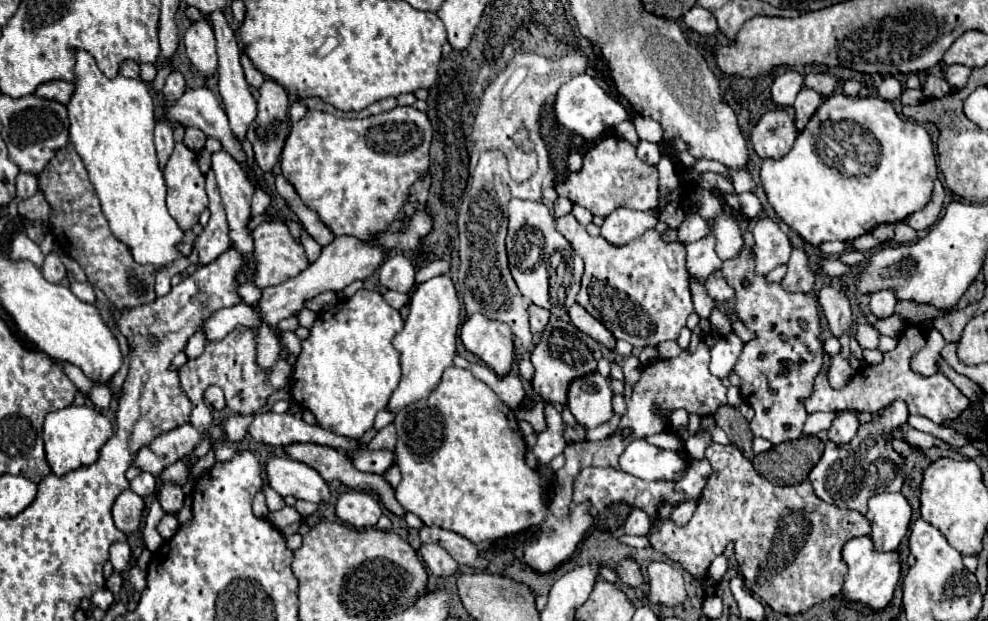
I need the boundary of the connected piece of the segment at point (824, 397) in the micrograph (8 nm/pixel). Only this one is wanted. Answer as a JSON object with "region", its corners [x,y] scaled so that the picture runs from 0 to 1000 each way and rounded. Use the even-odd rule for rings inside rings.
{"region":[[[919,528],[915,531],[915,538],[909,548],[909,557],[903,567],[895,570],[895,583],[887,586],[887,589],[877,589],[870,593],[862,615],[858,622],[854,622],[852,628],[844,628],[838,618],[838,602],[836,596],[832,596],[826,612],[824,612],[824,625],[822,634],[818,641],[812,644],[814,657],[818,663],[838,663],[838,660],[856,660],[856,657],[864,657],[870,663],[889,663],[895,660],[897,654],[901,654],[905,644],[913,644],[919,654],[921,667],[927,670],[935,670],[947,683],[953,683],[955,676],[966,676],[972,670],[974,660],[980,657],[982,644],[955,605],[955,602],[947,602],[947,605],[929,605],[927,599],[921,596],[921,576],[931,567],[931,560],[937,554],[937,541],[933,538],[933,531],[929,528]]]}

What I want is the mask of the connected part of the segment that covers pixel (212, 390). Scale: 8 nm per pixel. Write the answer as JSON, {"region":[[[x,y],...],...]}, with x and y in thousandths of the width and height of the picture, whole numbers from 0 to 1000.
{"region":[[[213,622],[206,634],[209,647],[217,657],[217,660],[227,660],[229,657],[229,644],[227,644],[227,631],[221,622]]]}

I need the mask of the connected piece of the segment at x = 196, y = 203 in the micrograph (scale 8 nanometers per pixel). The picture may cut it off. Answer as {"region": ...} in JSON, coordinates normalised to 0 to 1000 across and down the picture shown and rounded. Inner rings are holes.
{"region":[[[184,229],[178,232],[178,238],[166,271],[166,293],[168,293],[168,309],[170,309],[170,316],[168,316],[170,341],[180,357],[180,364],[188,374],[196,361],[200,361],[204,338],[211,332],[211,316],[206,309],[206,280],[200,274],[198,248],[194,242],[190,242]]]}

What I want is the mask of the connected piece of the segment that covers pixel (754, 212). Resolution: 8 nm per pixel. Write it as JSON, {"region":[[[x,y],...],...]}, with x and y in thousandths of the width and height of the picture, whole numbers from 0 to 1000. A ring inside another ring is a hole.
{"region":[[[759,309],[747,312],[747,322],[749,322],[749,329],[751,329],[751,345],[753,345],[755,351],[765,354],[765,351],[769,351],[769,348],[773,345],[771,329],[769,329],[769,322],[767,322],[763,312],[759,312]]]}

